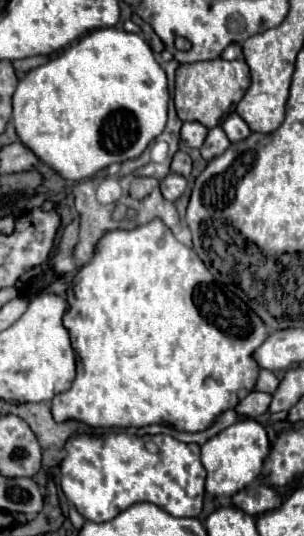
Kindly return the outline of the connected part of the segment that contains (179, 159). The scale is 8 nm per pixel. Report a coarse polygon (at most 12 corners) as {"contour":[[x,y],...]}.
{"contour":[[186,151],[172,159],[172,173],[188,177],[192,159]]}

